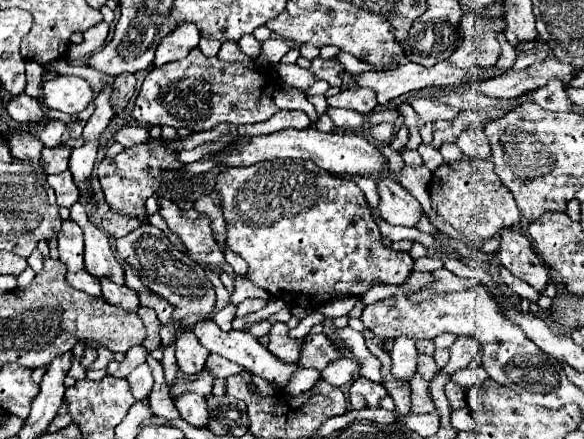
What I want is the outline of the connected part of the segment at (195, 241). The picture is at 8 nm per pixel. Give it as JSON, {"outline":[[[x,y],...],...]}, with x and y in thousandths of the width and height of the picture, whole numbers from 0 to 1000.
{"outline":[[[277,458],[274,467],[277,476],[271,481],[288,517],[312,544],[322,585],[336,599],[346,599],[353,608],[370,604],[380,608],[384,604],[384,576],[377,576],[366,540],[363,540],[363,522],[360,522],[360,499],[356,494],[339,494],[332,503],[315,499],[312,481],[295,462],[295,458]]]}

